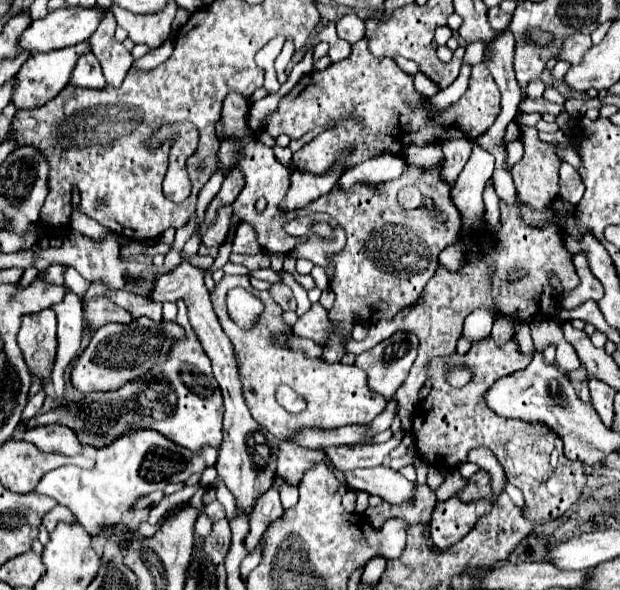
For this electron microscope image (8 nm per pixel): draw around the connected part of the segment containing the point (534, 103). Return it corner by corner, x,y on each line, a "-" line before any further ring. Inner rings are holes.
527,97
527,99
520,102
518,107
522,113
539,113
541,115
549,113
555,116
559,115
564,108
564,105
551,103
543,97
537,100
532,100

